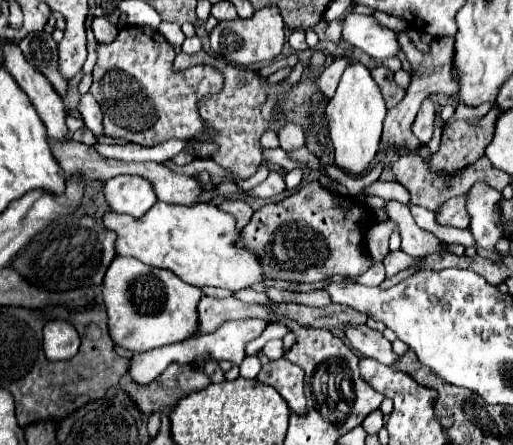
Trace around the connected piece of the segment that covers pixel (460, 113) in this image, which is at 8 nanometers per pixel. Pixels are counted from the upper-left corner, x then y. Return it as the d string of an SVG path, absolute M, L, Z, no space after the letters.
M495 100L490 102L485 102L478 107L467 107L463 104L458 104L455 109L454 115L445 123L452 123L454 119L475 119L478 120L480 117L486 115L489 110L496 104Z

